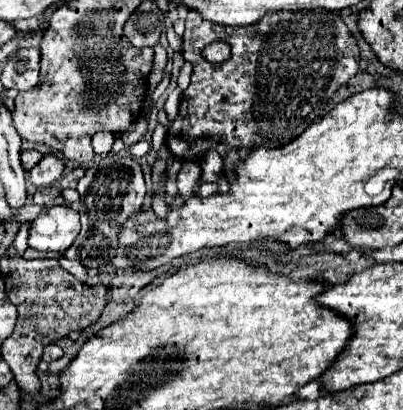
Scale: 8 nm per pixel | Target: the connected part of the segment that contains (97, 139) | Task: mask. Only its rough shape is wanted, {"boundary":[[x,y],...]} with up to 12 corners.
{"boundary":[[97,132],[92,137],[96,154],[111,151],[115,137],[110,132]]}

